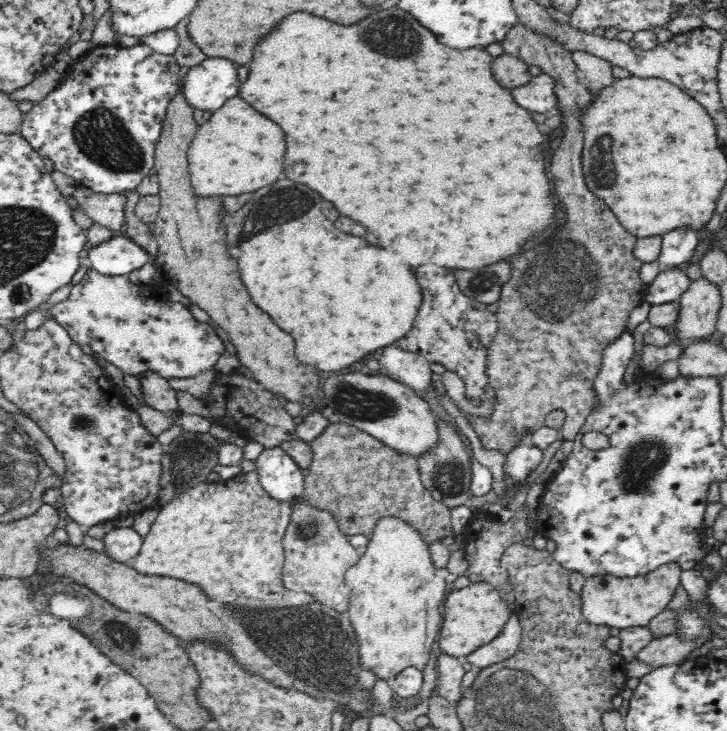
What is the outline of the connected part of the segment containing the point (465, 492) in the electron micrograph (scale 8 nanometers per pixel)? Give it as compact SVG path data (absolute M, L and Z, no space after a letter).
M438 418L436 422L438 441L434 444L432 450L416 457L419 475L436 502L450 508L469 504L471 497L470 454L465 451L463 440L453 424Z

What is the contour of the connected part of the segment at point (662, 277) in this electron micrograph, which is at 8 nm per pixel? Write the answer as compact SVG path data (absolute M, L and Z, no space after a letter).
M680 269L664 270L646 287L644 301L651 306L679 301L681 294L688 290L691 282L689 276Z

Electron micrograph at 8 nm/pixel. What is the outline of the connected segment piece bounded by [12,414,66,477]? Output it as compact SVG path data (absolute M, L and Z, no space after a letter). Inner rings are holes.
M12 415L12 418L22 426L22 429L28 433L28 437L34 440L35 447L43 456L46 464L57 474L57 476L64 476L66 472L66 463L62 453L54 446L54 443L48 438L46 432L38 423L26 415Z

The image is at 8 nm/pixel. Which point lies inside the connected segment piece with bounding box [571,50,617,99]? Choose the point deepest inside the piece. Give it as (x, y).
(596, 73)

